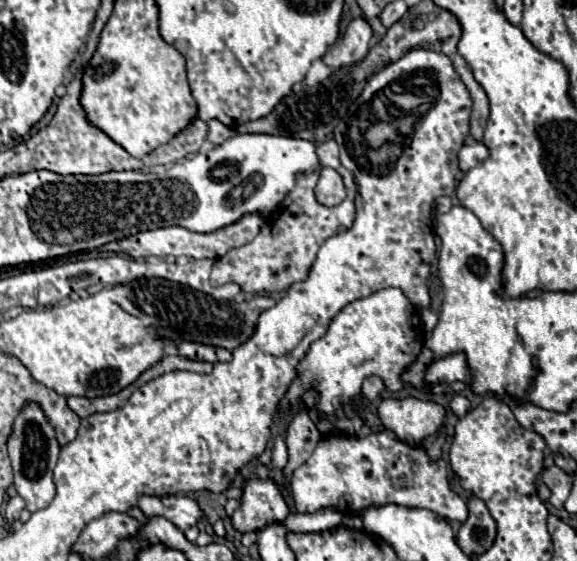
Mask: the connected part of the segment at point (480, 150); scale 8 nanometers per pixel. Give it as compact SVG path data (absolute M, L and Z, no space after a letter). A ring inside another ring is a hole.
M473 143L473 145L463 145L459 151L459 169L467 173L473 169L477 163L481 163L489 155L487 147L483 143Z

